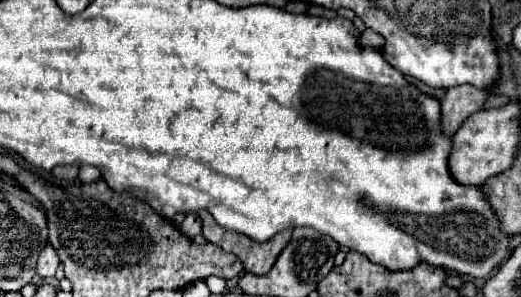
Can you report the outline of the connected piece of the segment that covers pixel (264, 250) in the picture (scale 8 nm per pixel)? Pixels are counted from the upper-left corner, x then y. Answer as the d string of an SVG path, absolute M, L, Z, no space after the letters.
M199 211L199 217L203 221L205 239L221 247L223 251L235 253L243 261L245 271L255 275L265 275L291 239L291 229L287 229L271 237L267 243L255 243L253 239L247 239L247 235L239 235L235 231L227 231L225 227L219 227L219 223L215 223L215 219L207 215L207 211Z

